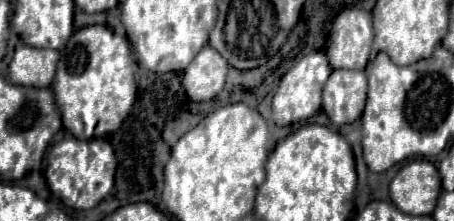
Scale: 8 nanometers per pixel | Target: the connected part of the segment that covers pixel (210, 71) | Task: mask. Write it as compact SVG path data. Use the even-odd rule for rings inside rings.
M210 45L194 57L194 61L186 67L182 87L186 89L188 97L194 101L208 101L214 99L226 81L228 61Z

